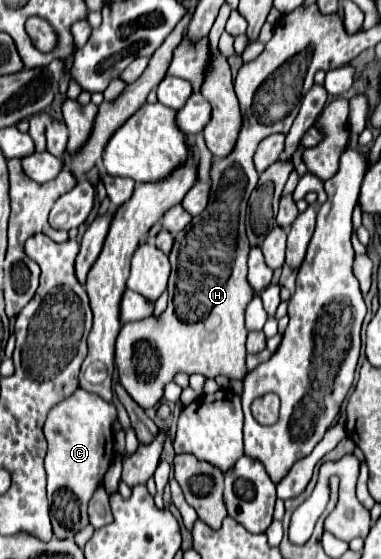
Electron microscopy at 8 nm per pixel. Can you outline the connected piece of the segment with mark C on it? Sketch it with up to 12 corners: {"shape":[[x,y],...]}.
{"shape":[[78,388],[44,424],[54,536],[88,526],[114,404]]}

